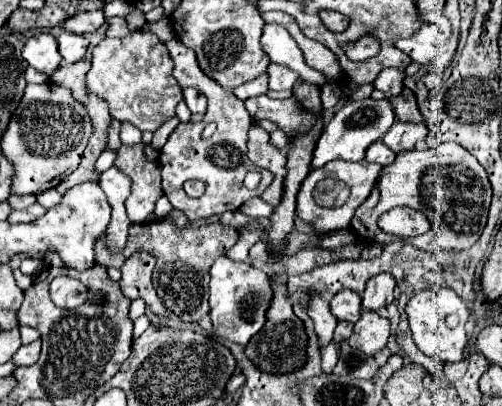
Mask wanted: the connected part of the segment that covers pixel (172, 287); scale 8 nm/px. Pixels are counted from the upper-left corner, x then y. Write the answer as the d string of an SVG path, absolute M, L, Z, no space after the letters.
M167 219L151 221L151 223L139 223L129 227L129 239L127 247L121 253L127 257L127 253L147 251L157 259L157 267L153 271L153 287L157 295L163 299L165 307L173 311L179 317L185 317L185 321L199 321L203 315L209 313L209 269L213 261L227 253L229 247L233 247L239 239L237 229L211 223L203 227L189 227L183 231L177 231Z

